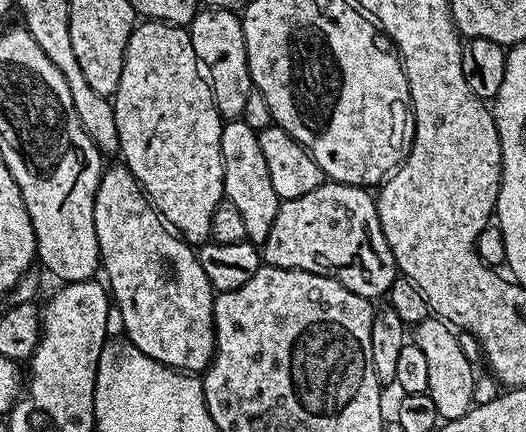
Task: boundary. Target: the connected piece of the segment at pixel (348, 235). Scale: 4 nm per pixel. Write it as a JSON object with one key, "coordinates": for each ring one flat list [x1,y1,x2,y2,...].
{"coordinates":[[325,182,318,186,318,190,302,194,302,198,283,201,262,246,262,260,269,268,293,268,328,276,346,286,346,290,370,301,375,301,376,296,387,297,398,275,396,259,386,242,386,234,382,234,382,222,378,218,373,193,367,187,355,184]]}

